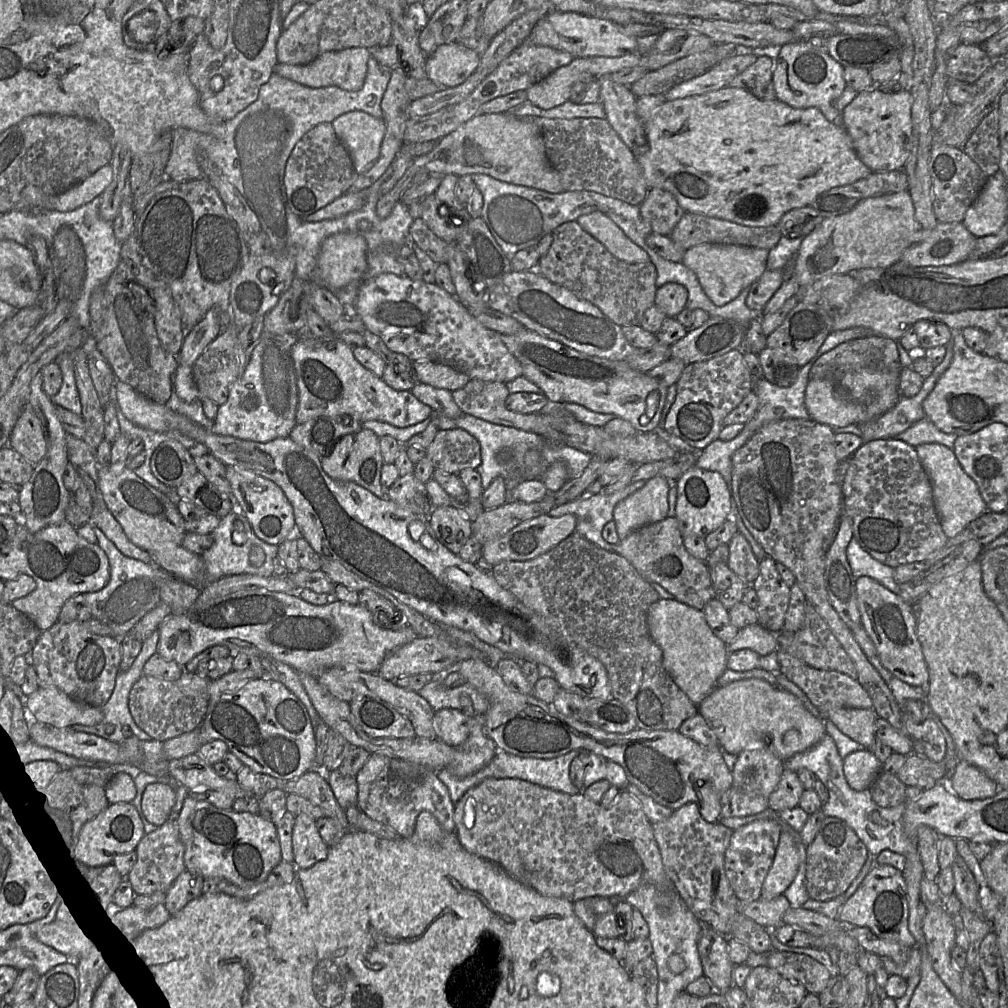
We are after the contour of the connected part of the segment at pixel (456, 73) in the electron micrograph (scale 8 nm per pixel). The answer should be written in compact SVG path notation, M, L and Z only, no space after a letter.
M458 43L442 44L425 62L427 77L435 84L450 88L463 83L476 71L480 55Z

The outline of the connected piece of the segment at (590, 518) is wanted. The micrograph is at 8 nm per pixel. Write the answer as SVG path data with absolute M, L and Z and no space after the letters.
M645 480L630 482L622 490L610 495L599 492L594 495L581 496L571 502L551 509L548 515L550 517L560 517L565 514L573 514L577 518L574 532L579 533L600 548L618 554L618 544L606 542L601 534L602 529L613 519L613 511L618 502L641 489L645 483Z

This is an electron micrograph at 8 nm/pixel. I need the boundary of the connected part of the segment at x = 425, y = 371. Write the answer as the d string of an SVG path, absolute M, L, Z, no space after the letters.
M414 361L413 370L419 383L454 391L465 386L469 376L451 366L433 361Z

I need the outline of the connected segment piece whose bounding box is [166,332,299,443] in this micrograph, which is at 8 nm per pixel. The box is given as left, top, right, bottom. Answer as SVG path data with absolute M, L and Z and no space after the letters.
M262 332L243 374L231 387L228 399L219 407L214 421L205 416L202 400L185 402L178 396L175 374L172 376L171 397L166 406L218 435L261 443L289 437L297 424L296 413L299 403L297 378L291 357L291 348L297 340L298 334L278 335Z

